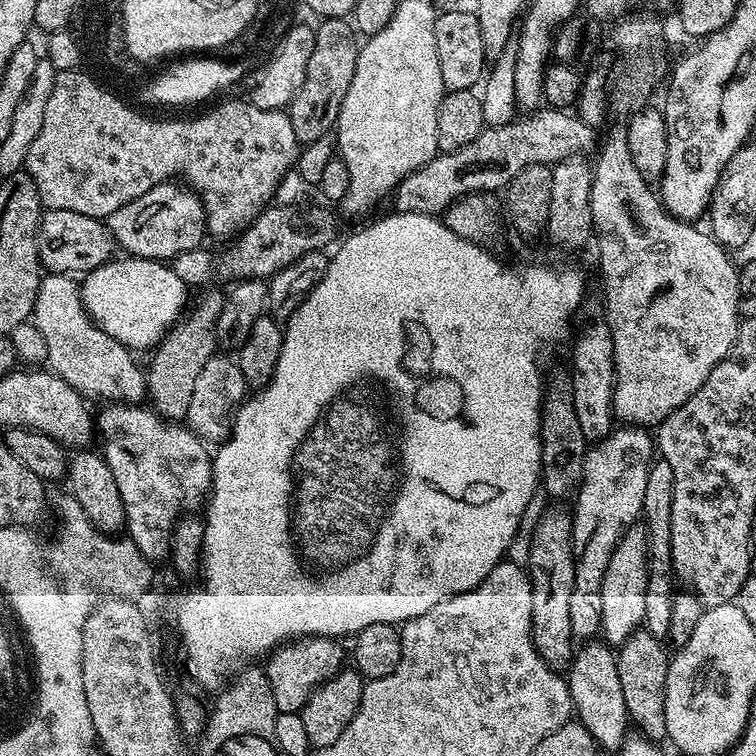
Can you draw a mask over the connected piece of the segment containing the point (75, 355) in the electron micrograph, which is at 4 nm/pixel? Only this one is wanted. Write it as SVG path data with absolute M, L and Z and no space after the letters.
M47 273L40 281L38 294L35 298L32 323L40 330L46 341L45 358L47 367L60 376L68 385L74 386L80 395L91 398L102 398L104 402L139 403L147 395L147 377L143 367L136 364L129 349L117 339L102 331L84 309L81 302L79 283L71 276Z

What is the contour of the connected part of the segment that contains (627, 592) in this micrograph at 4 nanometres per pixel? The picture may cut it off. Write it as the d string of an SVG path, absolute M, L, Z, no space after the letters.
M640 526L628 528L623 537L614 546L602 578L602 612L599 631L603 643L609 646L625 644L641 627L650 608L646 598L648 589L648 538L645 529Z

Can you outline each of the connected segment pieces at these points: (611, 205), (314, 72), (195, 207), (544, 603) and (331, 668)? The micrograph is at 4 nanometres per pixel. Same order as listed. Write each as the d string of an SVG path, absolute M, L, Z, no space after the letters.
M626 127L612 128L603 133L598 144L598 155L594 160L592 170L592 193L590 194L590 210L592 211L592 226L594 229L594 244L600 251L600 280L604 283L604 296L602 303L606 309L606 319L612 328L612 345L614 346L614 370L616 371L616 389L612 395L612 411L617 421L625 425L656 426L664 420L678 406L685 404L693 394L710 378L710 370L718 366L732 351L736 344L736 335L742 323L740 314L740 274L729 249L719 243L703 228L704 232L695 223L679 220L666 211L660 203L659 195L654 191L649 181L634 166L630 158L630 145L626 142Z
M321 19L315 30L314 54L310 54L306 78L286 109L301 146L311 146L314 138L322 138L335 129L342 98L346 98L346 90L350 90L350 82L354 82L354 66L358 66L360 53L358 33L347 19Z
M176 182L155 184L153 188L146 190L146 194L142 194L142 198L134 198L134 202L126 202L126 206L118 206L118 210L114 210L114 214L106 218L108 232L116 241L116 247L121 253L129 257L137 256L143 260L171 262L178 254L201 247L203 240L200 239L205 239L206 236L204 203L191 187L179 188L178 185L179 183Z
M548 510L538 522L530 542L526 571L532 580L532 641L548 667L567 669L574 655L570 624L570 596L574 588L575 558L572 554L572 516Z
M302 636L281 644L267 657L266 671L270 690L274 690L277 713L301 712L319 684L325 684L345 667L344 648L339 639L331 636Z

